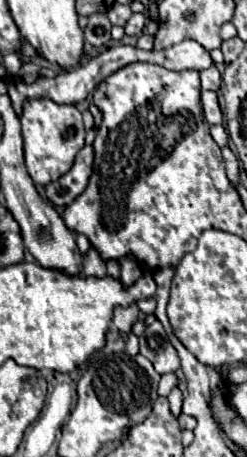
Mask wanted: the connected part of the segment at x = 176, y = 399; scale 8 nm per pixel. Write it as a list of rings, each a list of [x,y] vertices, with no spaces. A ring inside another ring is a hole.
[[[175,387],[175,391],[169,393],[169,403],[171,403],[171,413],[175,417],[179,417],[181,415],[181,405],[183,405],[183,395],[181,395],[179,387]]]

